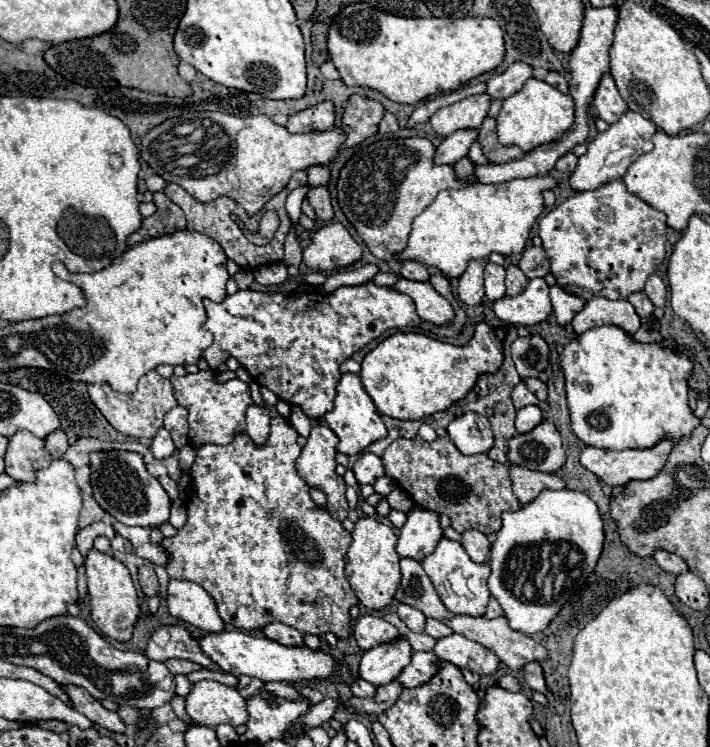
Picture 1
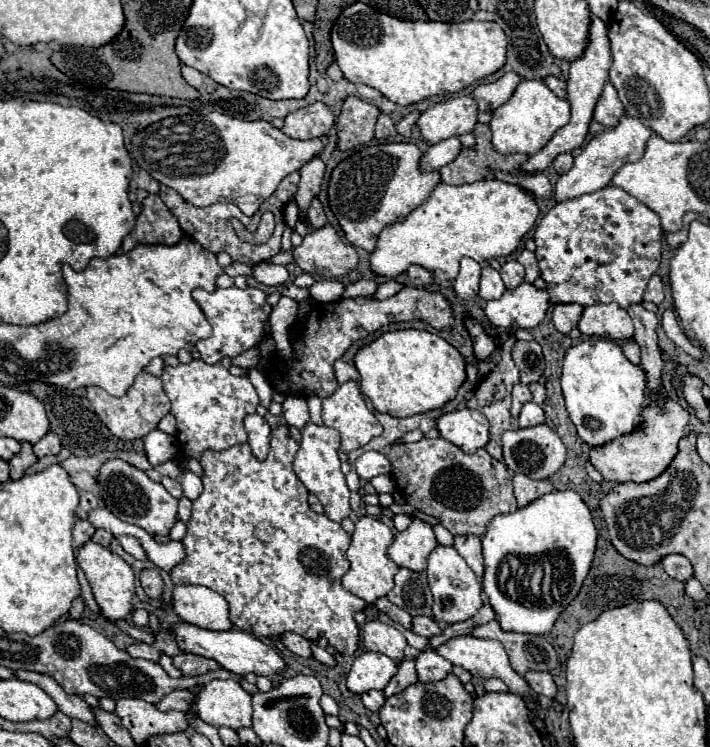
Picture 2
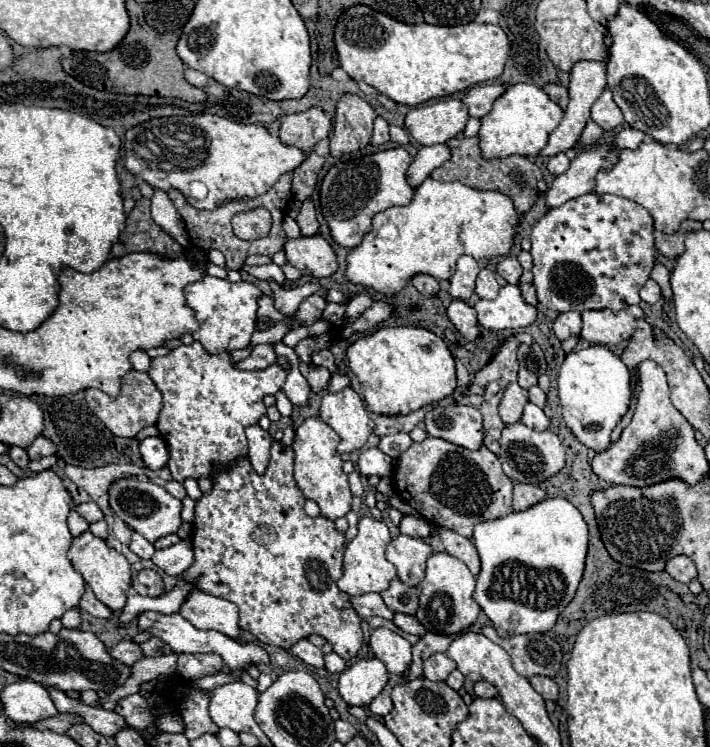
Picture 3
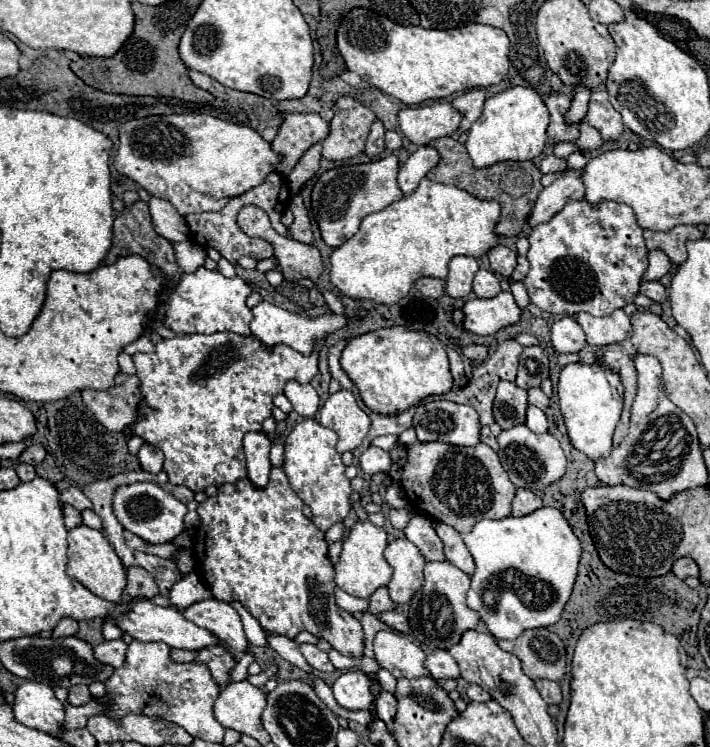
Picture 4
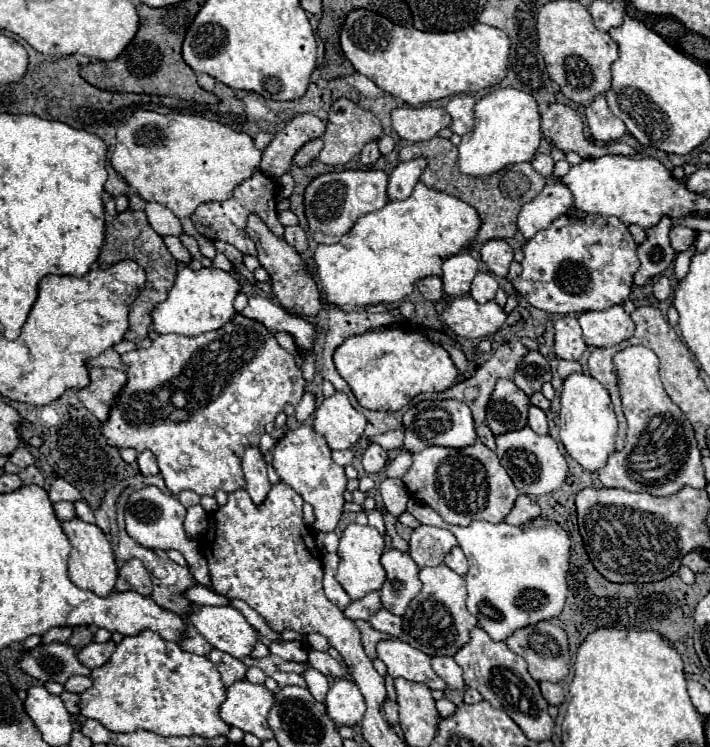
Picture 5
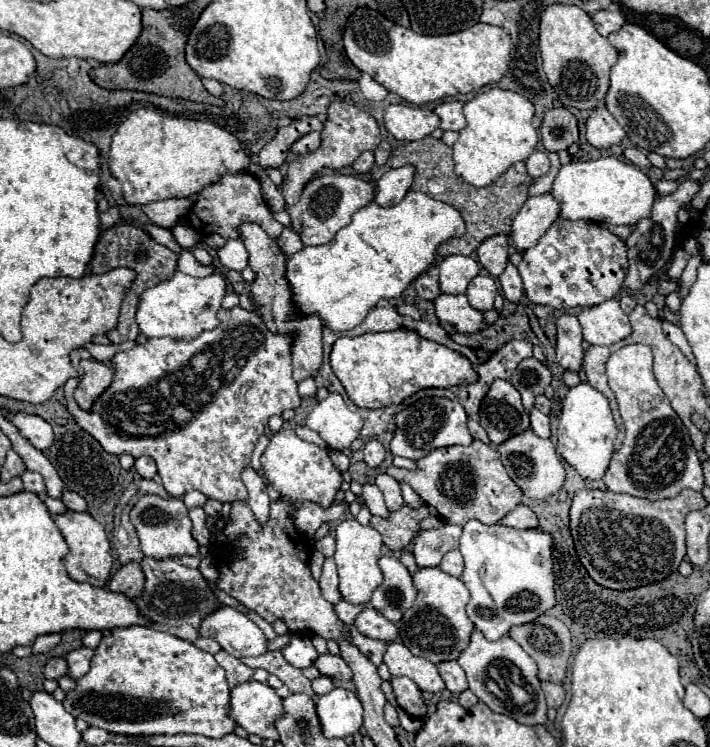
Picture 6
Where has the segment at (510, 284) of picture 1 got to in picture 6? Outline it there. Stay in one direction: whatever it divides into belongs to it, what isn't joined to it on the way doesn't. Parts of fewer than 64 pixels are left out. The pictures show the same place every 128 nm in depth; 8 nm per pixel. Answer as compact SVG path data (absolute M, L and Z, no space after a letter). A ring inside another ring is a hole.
M496 234L486 238L478 246L476 254L478 254L478 262L488 270L488 274L498 278L508 264L508 236Z

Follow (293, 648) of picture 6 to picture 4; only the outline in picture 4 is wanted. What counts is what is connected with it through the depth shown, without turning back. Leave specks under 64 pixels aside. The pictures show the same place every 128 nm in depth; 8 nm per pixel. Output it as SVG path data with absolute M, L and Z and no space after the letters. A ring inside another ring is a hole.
M198 572L186 574L182 580L178 580L170 590L170 604L176 608L188 608L194 602L214 598L208 584L204 584L204 578ZM230 602L230 606L240 614L242 622L244 622L244 632L246 632L248 642L254 644L254 646L268 646L266 634L264 634L264 630L262 630L262 626L258 624L258 620L256 620L240 602Z

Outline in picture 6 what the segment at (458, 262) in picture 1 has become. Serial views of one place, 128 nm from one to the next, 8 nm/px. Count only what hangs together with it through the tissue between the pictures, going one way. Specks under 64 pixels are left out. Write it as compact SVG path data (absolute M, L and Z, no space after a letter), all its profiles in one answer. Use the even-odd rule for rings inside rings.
M408 192L400 204L394 204L394 206L388 206L388 208L382 208L382 206L370 202L368 206L360 208L360 210L352 216L350 224L344 226L344 228L340 228L340 230L336 232L336 236L334 236L328 244L322 244L322 246L304 246L300 252L288 256L288 260L286 260L286 274L284 274L284 276L286 276L288 286L290 286L290 290L292 290L292 302L294 302L294 306L296 306L296 312L298 312L300 316L314 316L314 314L318 314L318 318L322 320L322 326L328 326L328 328L334 330L334 332L352 330L354 326L358 326L358 324L366 318L366 314L376 306L376 302L378 302L380 298L386 298L386 300L398 298L398 296L408 288L410 282L414 282L422 272L426 272L426 270L436 262L436 248L438 248L440 242L444 242L444 240L448 240L448 238L454 238L454 236L462 236L462 234L464 234L464 220L462 220L460 212L458 212L456 208L452 208L450 204L444 204L444 202L440 202L440 200L430 198L428 194L422 194L422 192Z

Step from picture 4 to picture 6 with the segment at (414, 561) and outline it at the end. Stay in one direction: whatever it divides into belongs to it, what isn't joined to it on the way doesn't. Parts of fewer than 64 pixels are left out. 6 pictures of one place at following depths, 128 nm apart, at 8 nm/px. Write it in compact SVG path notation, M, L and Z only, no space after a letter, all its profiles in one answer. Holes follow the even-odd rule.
M382 556L378 560L378 566L384 574L384 582L374 590L370 604L390 622L398 622L416 600L412 576L394 556Z

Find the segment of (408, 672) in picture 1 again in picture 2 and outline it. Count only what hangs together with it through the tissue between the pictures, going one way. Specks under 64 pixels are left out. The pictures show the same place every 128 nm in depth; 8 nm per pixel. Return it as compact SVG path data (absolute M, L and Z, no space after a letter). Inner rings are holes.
M424 650L416 658L416 672L420 682L436 682L452 672L452 664L436 654L436 650Z

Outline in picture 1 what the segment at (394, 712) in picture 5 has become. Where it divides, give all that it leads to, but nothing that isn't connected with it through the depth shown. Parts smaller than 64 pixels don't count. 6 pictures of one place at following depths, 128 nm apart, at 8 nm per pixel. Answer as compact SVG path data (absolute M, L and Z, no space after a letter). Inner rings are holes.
M224 630L218 634L206 634L198 640L200 640L202 652L208 658L212 658L212 662L216 662L222 670L232 672L234 676L248 674L252 678L260 678L262 682L274 682L274 680L298 682L298 680L314 680L314 678L324 678L324 680L332 680L332 682L342 680L342 682L350 682L352 694L358 698L372 698L376 694L376 688L370 682L366 682L362 678L352 678L348 668L338 668L336 662L332 660L332 656L322 654L320 650L310 650L306 646L288 648L288 646L282 646L274 640L250 636L250 634L244 634L240 630ZM334 672L338 676L332 676Z

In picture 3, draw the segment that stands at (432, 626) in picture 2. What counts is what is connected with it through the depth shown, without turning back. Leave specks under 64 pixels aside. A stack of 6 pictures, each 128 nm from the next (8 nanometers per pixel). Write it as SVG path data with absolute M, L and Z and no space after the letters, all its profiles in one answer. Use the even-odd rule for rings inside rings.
M394 614L394 620L392 620L400 630L408 632L408 634L416 634L416 636L424 636L426 630L424 626L414 618L414 616L408 616L408 614Z

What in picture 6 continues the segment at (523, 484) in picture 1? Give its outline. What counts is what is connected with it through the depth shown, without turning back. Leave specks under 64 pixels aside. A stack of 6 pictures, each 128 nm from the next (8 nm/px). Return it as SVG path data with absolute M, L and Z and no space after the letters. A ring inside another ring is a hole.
M518 504L512 512L508 512L500 524L504 526L510 526L510 528L518 528L518 530L530 530L530 528L538 528L538 520L536 520L536 514L524 506L524 504Z

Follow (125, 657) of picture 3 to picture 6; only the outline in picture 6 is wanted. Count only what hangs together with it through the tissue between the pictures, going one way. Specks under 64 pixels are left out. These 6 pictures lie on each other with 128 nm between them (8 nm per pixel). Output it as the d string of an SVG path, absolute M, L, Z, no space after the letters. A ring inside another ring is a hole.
M78 648L78 650L72 650L68 652L64 658L68 662L68 674L70 678L78 680L80 676L84 676L90 668L90 660L94 656L94 650L92 648Z

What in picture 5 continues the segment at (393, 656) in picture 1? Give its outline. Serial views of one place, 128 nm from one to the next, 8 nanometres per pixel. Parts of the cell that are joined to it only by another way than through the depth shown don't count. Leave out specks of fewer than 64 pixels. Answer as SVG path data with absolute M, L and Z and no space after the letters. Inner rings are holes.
M346 678L334 682L334 686L328 690L324 706L336 728L358 726L366 712L366 704L358 686Z

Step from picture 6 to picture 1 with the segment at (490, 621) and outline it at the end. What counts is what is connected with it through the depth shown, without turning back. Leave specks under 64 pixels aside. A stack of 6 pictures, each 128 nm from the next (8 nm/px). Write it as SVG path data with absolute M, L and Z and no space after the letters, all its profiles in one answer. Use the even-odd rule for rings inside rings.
M544 490L536 500L522 506L516 512L502 514L502 528L496 532L496 540L490 546L490 578L488 590L498 600L508 618L512 630L524 634L542 632L554 618L556 612L568 602L568 598L578 592L578 588L592 574L604 544L604 526L598 514L598 506L582 492L574 490Z

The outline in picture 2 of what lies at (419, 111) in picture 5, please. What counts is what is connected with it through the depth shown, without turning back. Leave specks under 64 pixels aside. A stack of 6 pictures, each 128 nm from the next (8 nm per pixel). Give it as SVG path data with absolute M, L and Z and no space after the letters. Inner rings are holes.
M454 96L422 112L416 126L426 142L438 144L450 136L472 132L476 126L476 116L478 106L472 96Z

